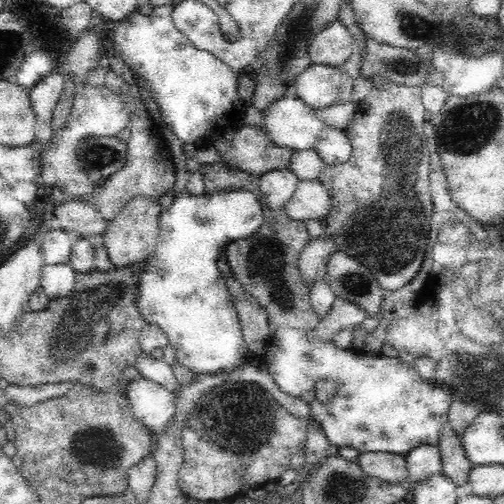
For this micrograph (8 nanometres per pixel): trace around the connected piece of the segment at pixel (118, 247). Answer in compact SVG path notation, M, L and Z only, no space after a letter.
M134 196L110 222L103 232L104 249L115 269L146 263L153 256L159 240L159 218L163 208L153 196Z

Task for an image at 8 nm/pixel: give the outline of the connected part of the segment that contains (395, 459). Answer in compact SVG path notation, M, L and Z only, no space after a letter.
M364 452L359 454L358 463L367 474L367 478L376 477L390 483L410 483L405 455L391 452Z

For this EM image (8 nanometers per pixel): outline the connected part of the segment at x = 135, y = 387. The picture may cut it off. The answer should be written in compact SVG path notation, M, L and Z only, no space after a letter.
M142 376L125 382L123 392L132 416L143 422L154 435L159 434L174 417L176 395Z

